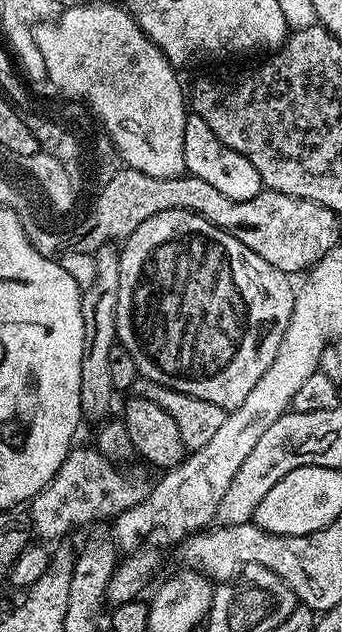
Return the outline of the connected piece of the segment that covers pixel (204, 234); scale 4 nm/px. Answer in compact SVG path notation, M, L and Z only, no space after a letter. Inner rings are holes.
M174 208L173 210L161 210L161 214L153 214L153 218L145 218L133 234L122 241L121 251L121 287L117 294L117 334L116 341L122 344L129 354L133 354L133 362L137 362L137 370L140 377L145 380L152 380L166 388L177 390L181 394L189 394L193 398L201 398L205 402L213 402L213 406L221 406L230 410L241 406L249 395L249 390L257 386L261 374L273 366L277 358L277 350L285 338L285 330L289 326L289 318L293 314L295 305L296 285L291 285L292 277L288 273L277 270L277 266L269 266L261 254L253 254L245 242L233 238L225 230L213 226L201 214Z

